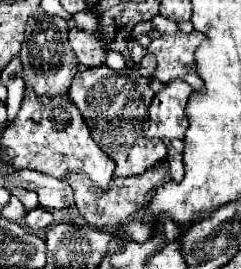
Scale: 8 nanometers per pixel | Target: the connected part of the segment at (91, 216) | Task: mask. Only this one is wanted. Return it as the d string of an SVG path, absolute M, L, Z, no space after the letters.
M159 167L159 169L149 169L149 171L135 175L135 177L113 177L107 191L97 189L97 185L93 185L85 173L67 173L65 181L75 191L77 209L79 209L81 217L85 219L85 223L95 227L95 229L105 231L105 229L113 229L113 227L127 223L131 215L135 215L137 211L147 207L147 201L151 201L151 193L159 185L165 183L165 171Z

